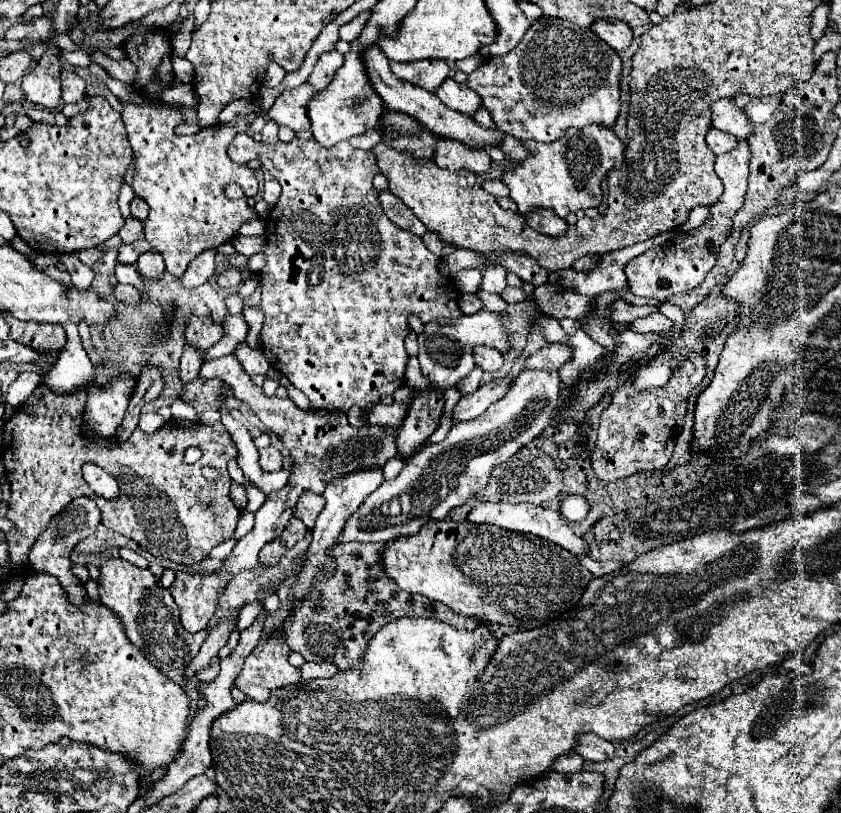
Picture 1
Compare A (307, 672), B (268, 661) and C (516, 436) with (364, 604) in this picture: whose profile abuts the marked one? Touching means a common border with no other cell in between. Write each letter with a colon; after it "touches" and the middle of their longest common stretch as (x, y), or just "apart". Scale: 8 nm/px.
A: touches (324, 661)
B: touches (286, 642)
C: touches (377, 542)

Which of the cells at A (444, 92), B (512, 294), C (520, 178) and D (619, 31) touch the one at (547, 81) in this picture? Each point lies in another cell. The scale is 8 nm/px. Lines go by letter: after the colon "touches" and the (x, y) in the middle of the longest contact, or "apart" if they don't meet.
A: touches (476, 92)
B: apart
C: touches (566, 131)
D: touches (602, 40)

